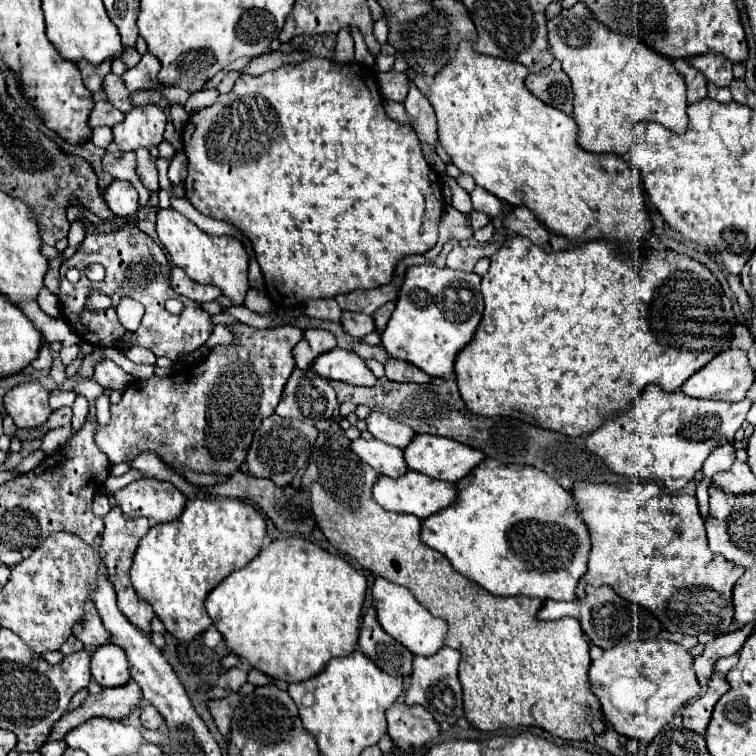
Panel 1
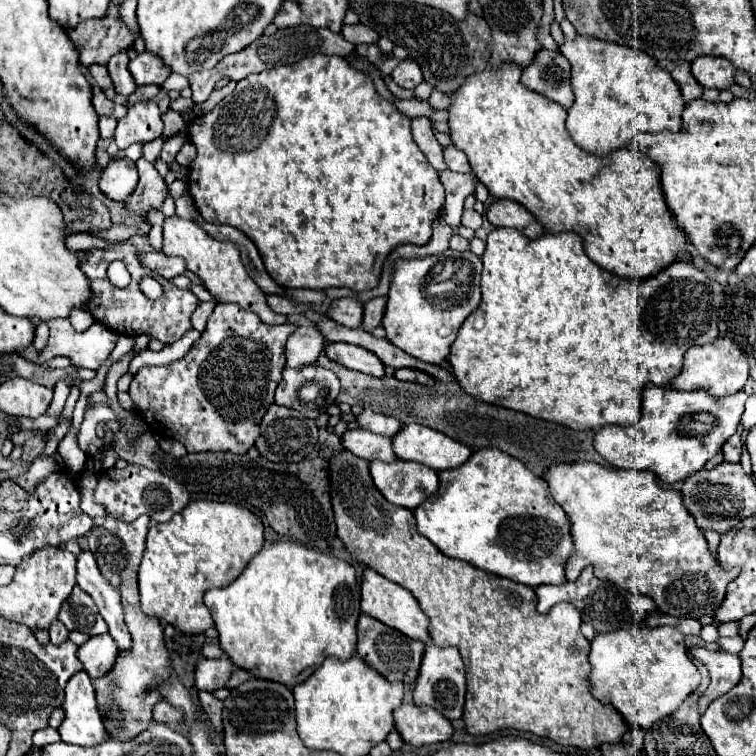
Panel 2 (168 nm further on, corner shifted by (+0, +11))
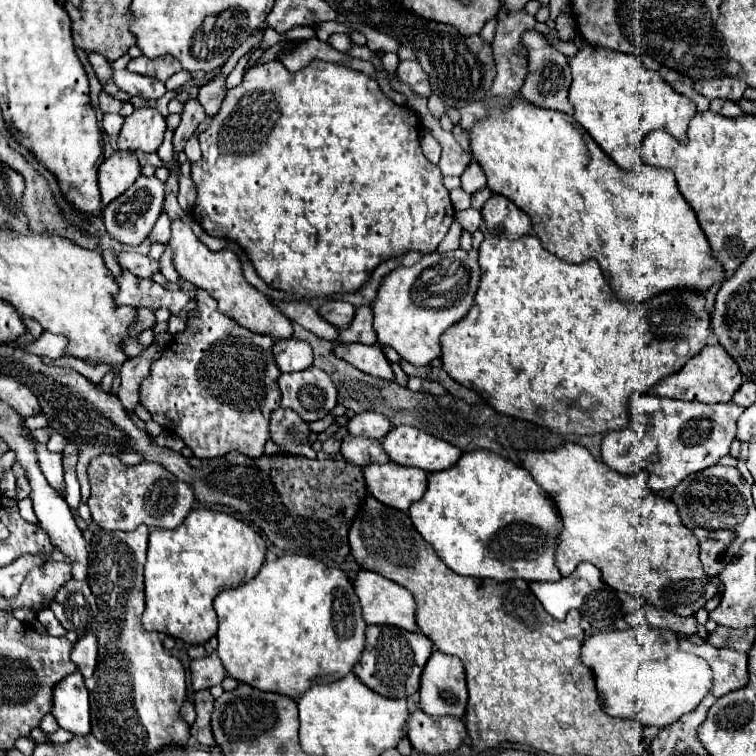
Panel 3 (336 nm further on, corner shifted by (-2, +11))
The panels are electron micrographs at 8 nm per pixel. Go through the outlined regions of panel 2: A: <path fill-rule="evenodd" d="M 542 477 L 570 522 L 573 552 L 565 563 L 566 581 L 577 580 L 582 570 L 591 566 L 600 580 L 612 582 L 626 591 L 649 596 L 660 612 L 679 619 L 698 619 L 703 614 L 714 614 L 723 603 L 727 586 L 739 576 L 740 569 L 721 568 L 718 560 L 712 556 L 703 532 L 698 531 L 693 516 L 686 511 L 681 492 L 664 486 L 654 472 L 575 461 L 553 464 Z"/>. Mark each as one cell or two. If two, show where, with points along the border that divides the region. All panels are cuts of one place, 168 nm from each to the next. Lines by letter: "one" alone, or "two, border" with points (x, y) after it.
A: one

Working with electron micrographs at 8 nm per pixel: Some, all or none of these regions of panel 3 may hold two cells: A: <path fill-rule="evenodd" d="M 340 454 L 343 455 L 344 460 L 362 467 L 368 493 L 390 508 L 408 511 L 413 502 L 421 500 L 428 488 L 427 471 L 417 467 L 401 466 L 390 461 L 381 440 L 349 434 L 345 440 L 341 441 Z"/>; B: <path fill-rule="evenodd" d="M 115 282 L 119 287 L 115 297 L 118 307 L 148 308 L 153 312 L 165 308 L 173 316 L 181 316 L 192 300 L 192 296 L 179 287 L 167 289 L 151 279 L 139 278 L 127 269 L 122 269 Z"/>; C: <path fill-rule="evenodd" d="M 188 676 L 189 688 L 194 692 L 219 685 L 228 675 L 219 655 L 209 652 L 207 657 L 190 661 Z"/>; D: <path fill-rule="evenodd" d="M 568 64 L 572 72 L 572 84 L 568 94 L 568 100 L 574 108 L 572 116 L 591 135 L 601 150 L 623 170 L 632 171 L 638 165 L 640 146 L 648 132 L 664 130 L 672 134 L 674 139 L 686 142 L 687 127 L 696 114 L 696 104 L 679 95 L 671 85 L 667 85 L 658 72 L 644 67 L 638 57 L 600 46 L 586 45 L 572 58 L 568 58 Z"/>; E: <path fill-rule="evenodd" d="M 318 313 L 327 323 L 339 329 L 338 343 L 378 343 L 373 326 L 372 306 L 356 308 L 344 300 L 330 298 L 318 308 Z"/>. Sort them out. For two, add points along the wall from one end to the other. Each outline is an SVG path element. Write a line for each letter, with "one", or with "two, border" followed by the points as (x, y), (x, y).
A: two, border (389, 461), (385, 463), (368, 463), (362, 467)
B: one
C: one
D: one
E: two, border (356, 308), (350, 323), (345, 328), (338, 328)

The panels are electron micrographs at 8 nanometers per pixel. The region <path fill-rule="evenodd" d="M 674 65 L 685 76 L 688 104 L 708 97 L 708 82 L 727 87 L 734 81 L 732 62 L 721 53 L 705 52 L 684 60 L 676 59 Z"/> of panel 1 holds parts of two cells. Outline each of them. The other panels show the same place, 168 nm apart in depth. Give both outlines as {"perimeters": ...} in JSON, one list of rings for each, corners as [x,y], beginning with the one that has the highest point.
{"perimeters":[[[[705,52],[684,59],[690,66],[701,71],[708,82],[718,87],[727,87],[734,81],[732,62],[725,55],[717,52]]],[[[683,59],[674,60],[674,65],[677,71],[681,72],[682,76],[685,76],[688,104],[699,101],[699,99],[704,99],[704,97],[708,97],[708,80],[705,75],[702,75],[701,71],[690,66],[689,63]]]]}

